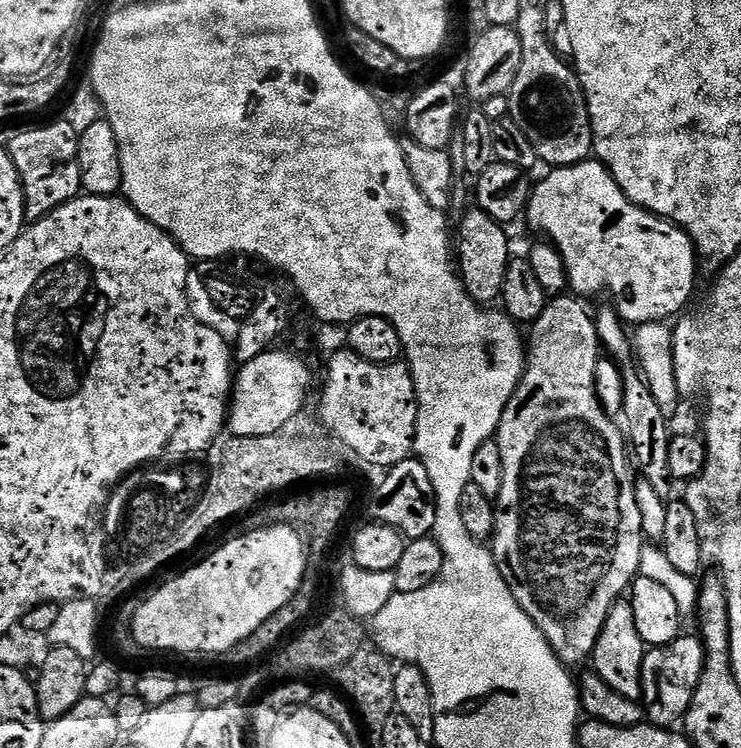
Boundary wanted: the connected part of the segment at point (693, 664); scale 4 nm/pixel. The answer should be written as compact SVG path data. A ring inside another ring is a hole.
M681 634L674 642L649 647L644 653L644 665L640 675L647 723L667 729L679 725L688 712L703 673L704 642L699 635Z

